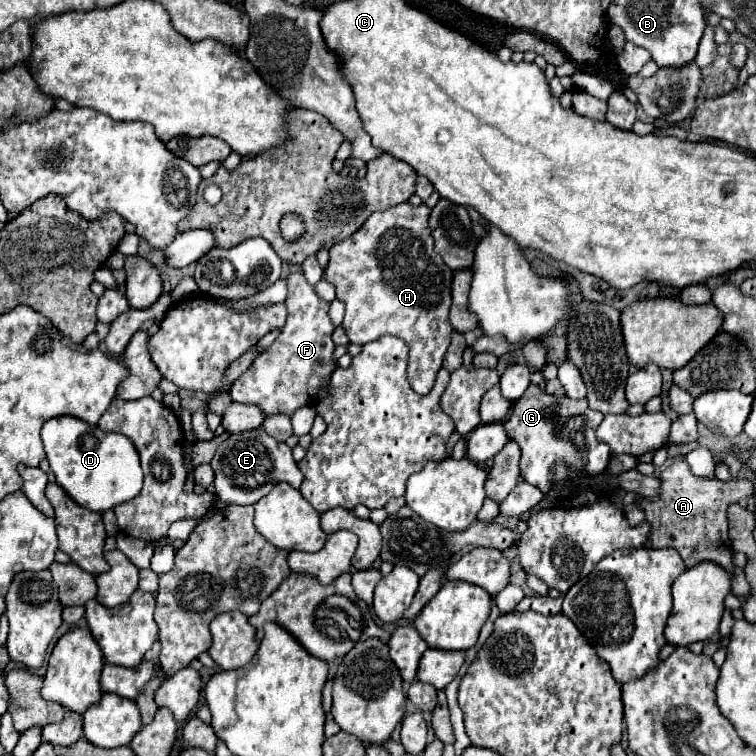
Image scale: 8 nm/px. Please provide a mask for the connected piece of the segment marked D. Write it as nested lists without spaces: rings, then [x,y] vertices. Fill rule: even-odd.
[[[54,417],[42,427],[42,443],[56,483],[82,507],[104,513],[124,501],[134,499],[142,489],[142,469],[132,439],[120,433],[100,431],[76,417]]]

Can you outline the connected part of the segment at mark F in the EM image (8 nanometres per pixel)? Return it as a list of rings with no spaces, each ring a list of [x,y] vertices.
[[[290,273],[288,281],[288,319],[282,333],[276,341],[262,351],[252,365],[236,379],[230,387],[232,401],[258,405],[264,415],[284,413],[292,415],[302,405],[314,405],[316,393],[322,383],[328,383],[334,363],[330,361],[334,343],[332,343],[332,323],[328,319],[328,303],[318,299],[314,287],[308,285],[302,273]]]

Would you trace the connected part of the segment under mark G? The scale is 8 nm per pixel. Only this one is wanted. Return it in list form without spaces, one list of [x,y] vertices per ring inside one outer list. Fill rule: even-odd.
[[[530,385],[526,389],[526,393],[518,401],[512,403],[510,415],[504,421],[506,435],[512,441],[516,441],[520,445],[520,451],[522,451],[522,457],[520,457],[522,479],[528,481],[530,485],[538,487],[540,491],[548,493],[552,489],[552,467],[558,461],[564,461],[578,475],[602,473],[608,467],[608,461],[610,461],[610,447],[600,443],[594,435],[594,431],[596,431],[596,427],[600,425],[602,419],[604,419],[602,413],[590,411],[586,399],[580,399],[580,401],[572,401],[568,397],[558,399],[558,397],[548,395],[540,387]],[[572,415],[582,415],[584,417],[584,441],[582,441],[582,445],[576,445],[568,439],[560,439],[554,433],[560,427],[560,423],[564,423],[564,419],[568,419]]]

